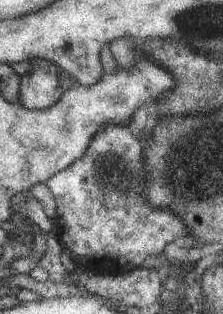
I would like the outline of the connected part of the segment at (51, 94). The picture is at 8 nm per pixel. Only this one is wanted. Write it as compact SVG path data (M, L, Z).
M31 59L32 70L21 76L20 99L28 109L46 109L62 97L60 75L55 63Z

